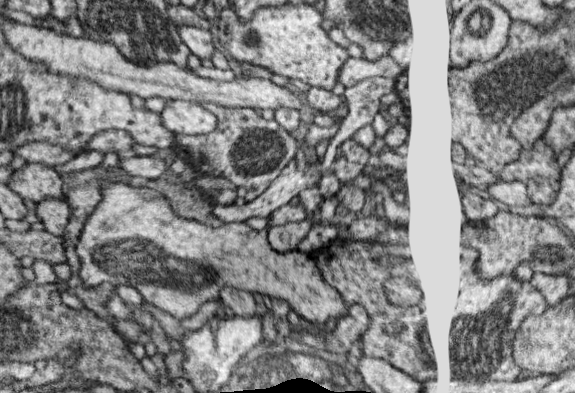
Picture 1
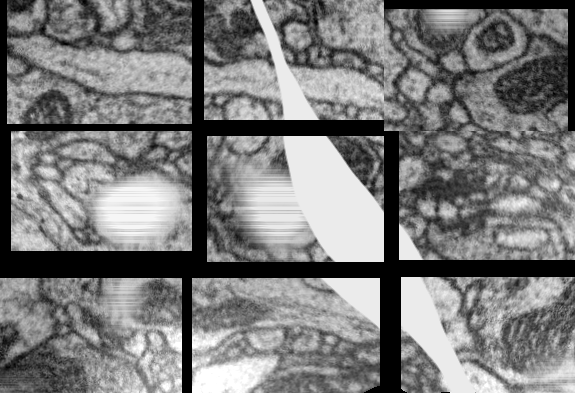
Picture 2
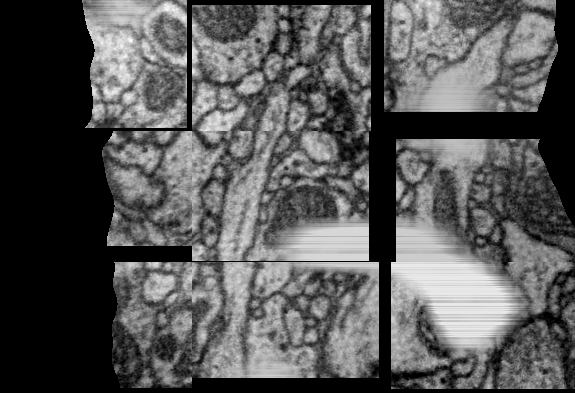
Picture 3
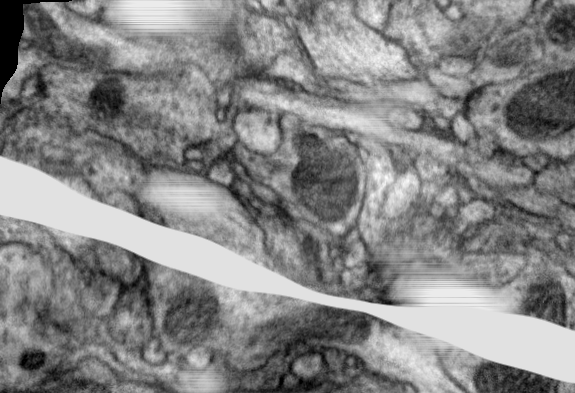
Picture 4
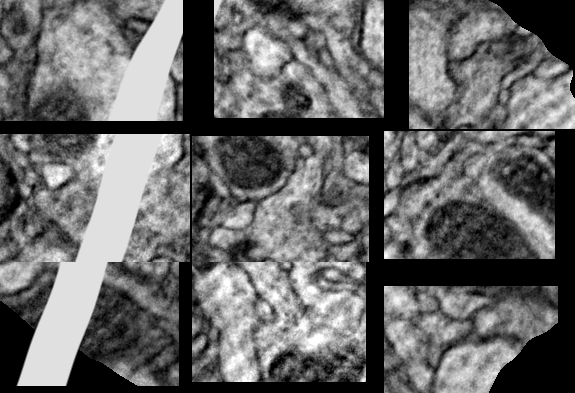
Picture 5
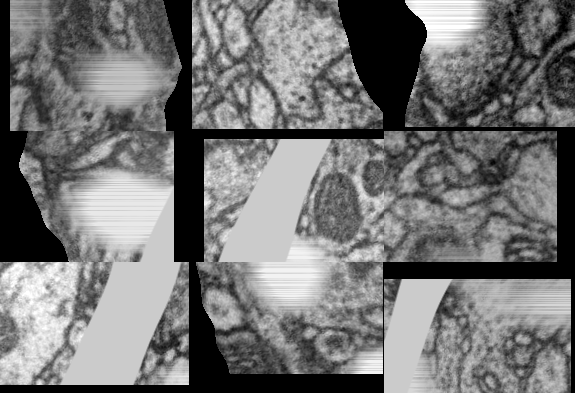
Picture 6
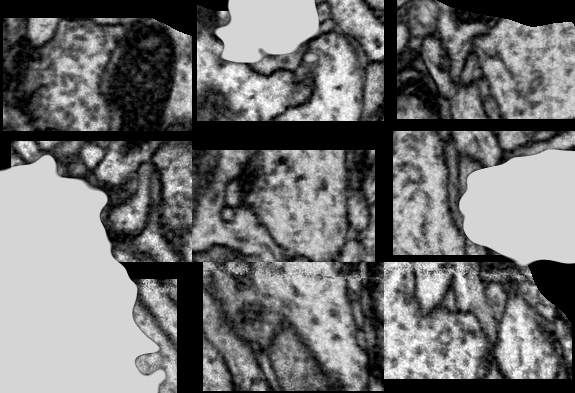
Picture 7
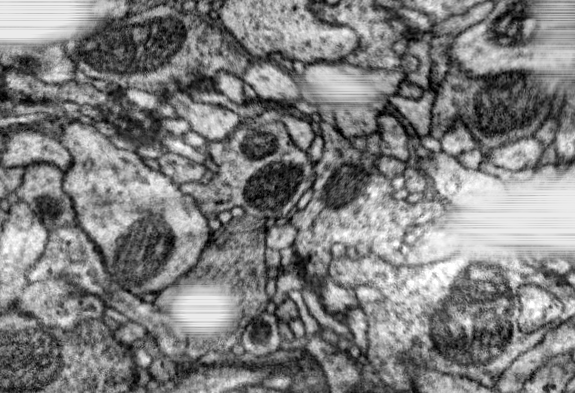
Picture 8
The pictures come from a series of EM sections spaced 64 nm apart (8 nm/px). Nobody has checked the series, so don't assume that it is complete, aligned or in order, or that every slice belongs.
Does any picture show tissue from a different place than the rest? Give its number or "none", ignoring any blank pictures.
7

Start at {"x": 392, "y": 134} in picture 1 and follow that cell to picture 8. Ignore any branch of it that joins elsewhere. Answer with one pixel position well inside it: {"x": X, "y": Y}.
{"x": 459, "y": 139}

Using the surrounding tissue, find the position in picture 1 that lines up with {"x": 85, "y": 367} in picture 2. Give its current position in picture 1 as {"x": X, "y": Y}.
{"x": 43, "y": 320}

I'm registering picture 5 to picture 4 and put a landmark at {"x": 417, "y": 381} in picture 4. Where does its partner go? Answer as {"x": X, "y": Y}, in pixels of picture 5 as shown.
{"x": 226, "y": 332}

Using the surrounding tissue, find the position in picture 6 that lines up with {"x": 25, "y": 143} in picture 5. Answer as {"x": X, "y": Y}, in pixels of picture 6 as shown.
{"x": 530, "y": 69}

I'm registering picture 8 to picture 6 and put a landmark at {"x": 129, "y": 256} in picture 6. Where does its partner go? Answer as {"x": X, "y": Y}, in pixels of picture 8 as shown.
{"x": 436, "y": 374}

